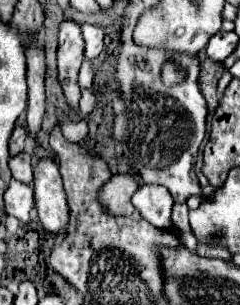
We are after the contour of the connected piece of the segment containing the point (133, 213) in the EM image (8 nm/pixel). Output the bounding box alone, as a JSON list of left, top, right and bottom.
[99,173,141,219]

